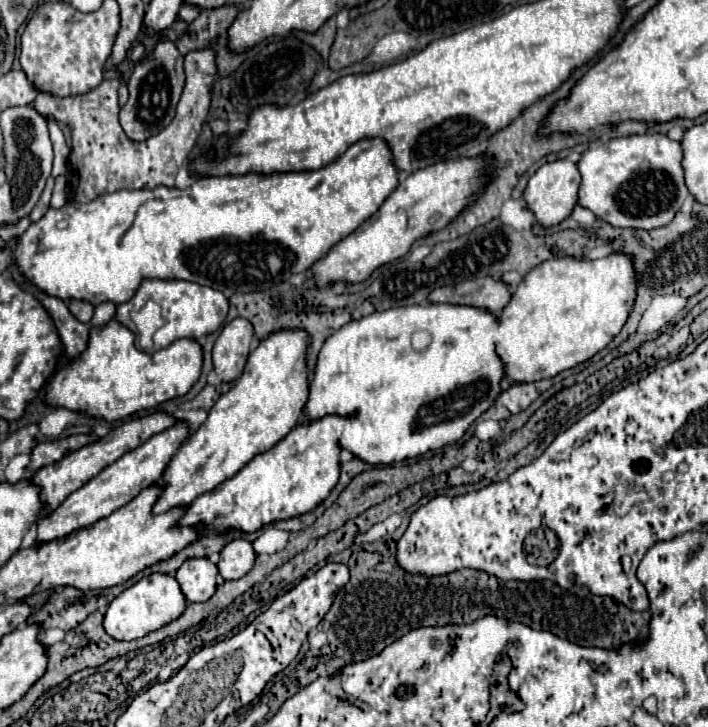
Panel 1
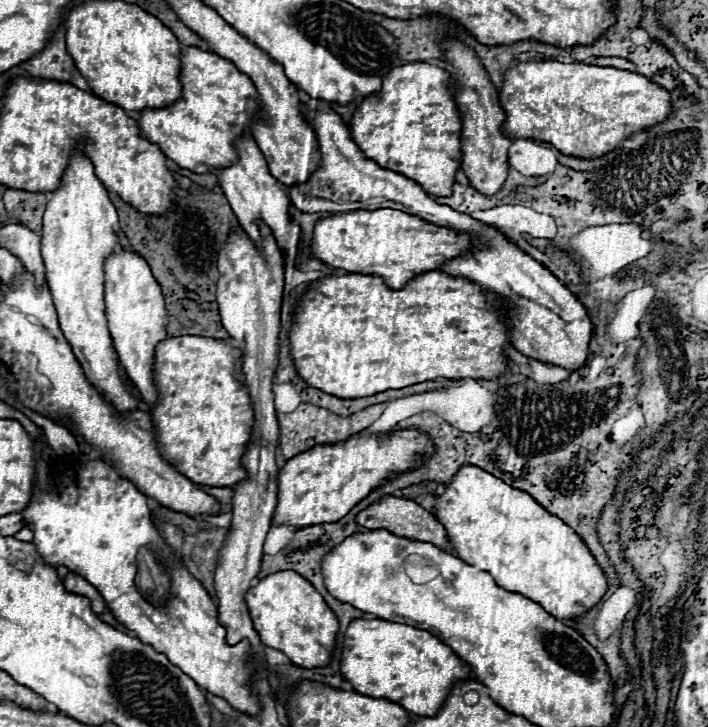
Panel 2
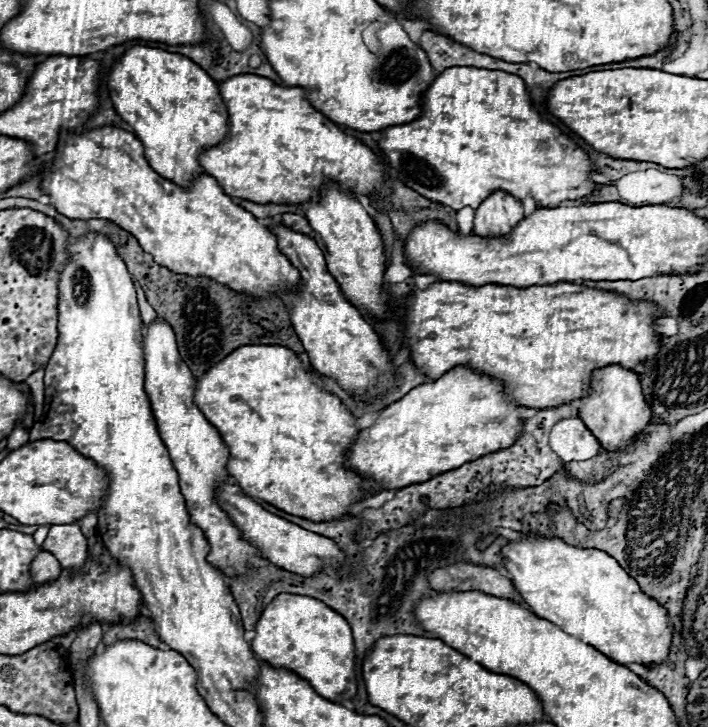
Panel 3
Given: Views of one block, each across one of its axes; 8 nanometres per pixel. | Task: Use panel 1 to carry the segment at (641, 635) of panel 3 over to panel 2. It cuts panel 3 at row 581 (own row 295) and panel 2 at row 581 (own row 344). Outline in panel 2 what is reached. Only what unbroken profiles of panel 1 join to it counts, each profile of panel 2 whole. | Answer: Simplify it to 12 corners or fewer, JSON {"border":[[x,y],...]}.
{"border":[[464,464],[434,498],[452,554],[572,620],[608,590],[580,536]]}

